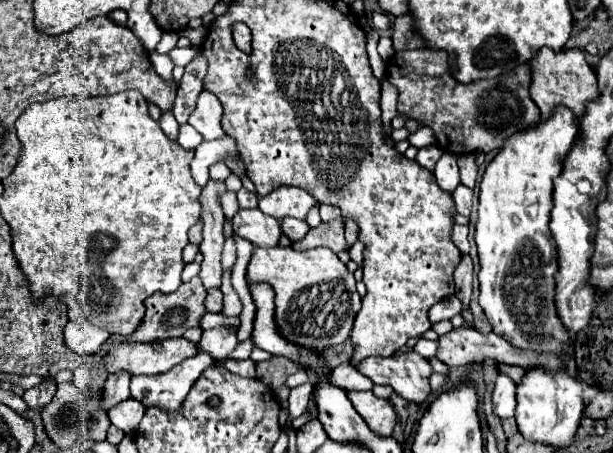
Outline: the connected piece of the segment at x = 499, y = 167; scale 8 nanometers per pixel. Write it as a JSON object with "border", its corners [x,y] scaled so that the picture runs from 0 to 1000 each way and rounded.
{"border":[[[910,236],[904,254],[878,272],[874,285],[845,294],[825,311],[819,333],[796,360],[786,400],[783,400],[783,444],[780,444],[780,488],[773,532],[780,541],[783,572],[783,678],[790,682],[803,731],[825,753],[835,753],[842,770],[871,775],[871,779],[920,779],[920,762],[933,757],[933,735],[917,717],[904,656],[907,625],[904,607],[910,603],[910,563],[907,536],[897,514],[897,466],[900,466],[900,422],[904,395],[917,382],[917,360],[940,307],[936,258],[923,236]]]}

